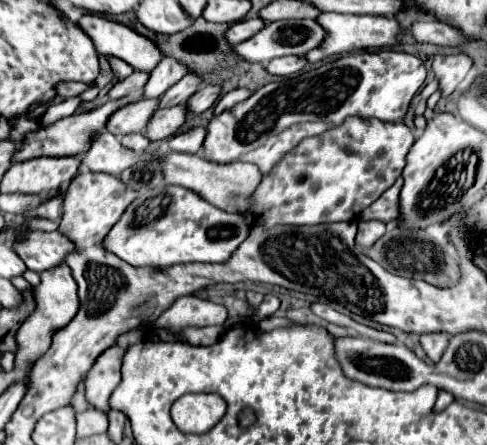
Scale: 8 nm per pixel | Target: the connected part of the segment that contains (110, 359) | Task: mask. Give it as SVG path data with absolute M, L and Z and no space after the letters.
M111 346L107 348L93 364L93 368L85 376L87 386L87 400L95 408L108 413L109 396L121 382L121 360L123 360L123 348Z

